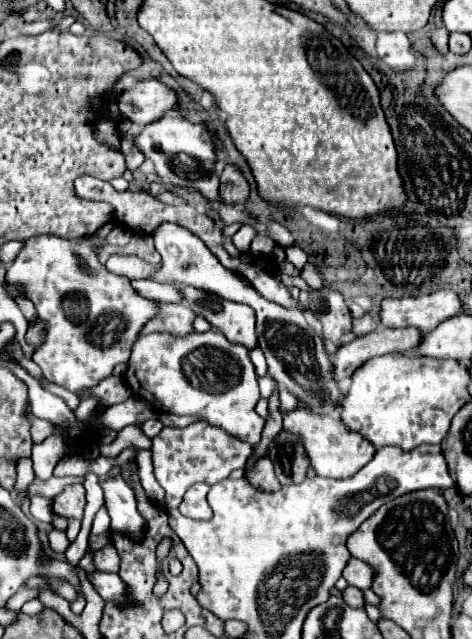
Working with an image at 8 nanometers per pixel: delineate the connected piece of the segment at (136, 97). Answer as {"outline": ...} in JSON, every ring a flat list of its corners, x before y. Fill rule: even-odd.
{"outline":[[141,81,135,87,125,89,119,99,121,113,137,127,159,121,159,117,177,107,177,93,159,81]]}

